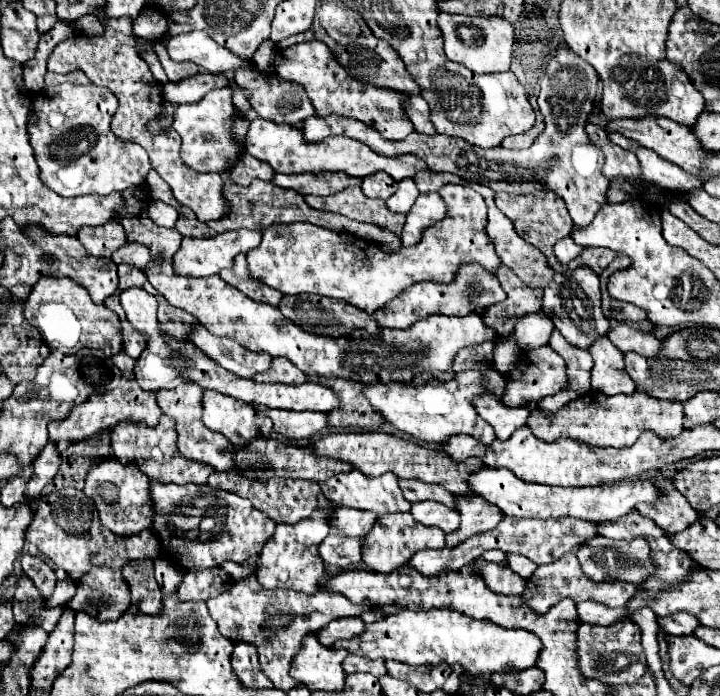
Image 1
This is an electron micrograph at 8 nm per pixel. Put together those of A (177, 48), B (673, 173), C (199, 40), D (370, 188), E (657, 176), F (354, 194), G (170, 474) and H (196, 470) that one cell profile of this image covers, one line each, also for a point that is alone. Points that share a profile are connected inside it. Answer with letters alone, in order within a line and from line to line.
A C
B E
D
F
G H

